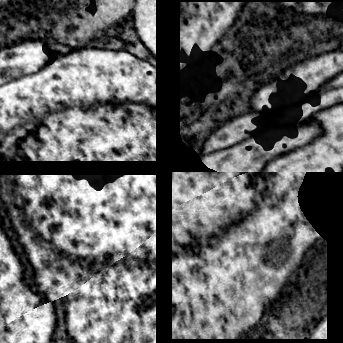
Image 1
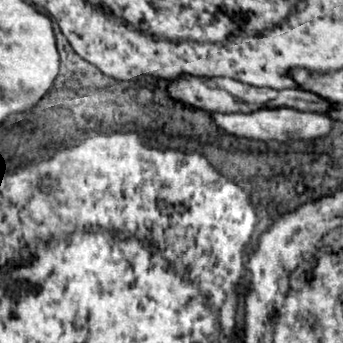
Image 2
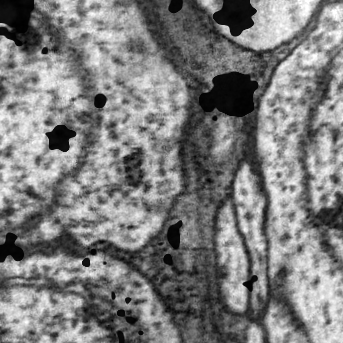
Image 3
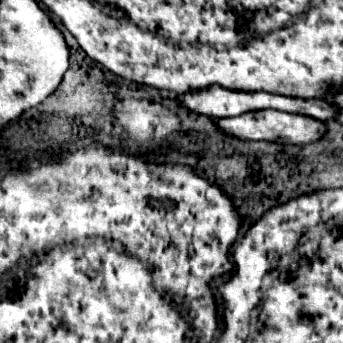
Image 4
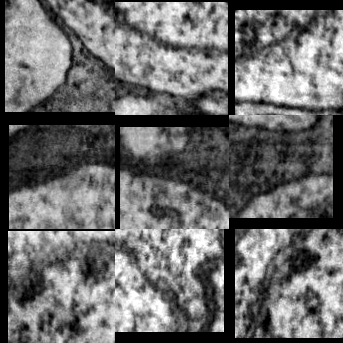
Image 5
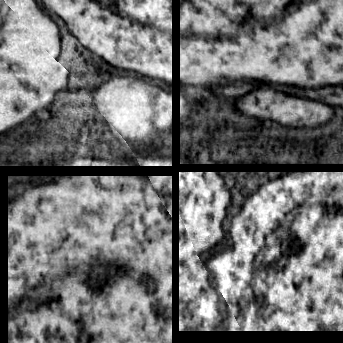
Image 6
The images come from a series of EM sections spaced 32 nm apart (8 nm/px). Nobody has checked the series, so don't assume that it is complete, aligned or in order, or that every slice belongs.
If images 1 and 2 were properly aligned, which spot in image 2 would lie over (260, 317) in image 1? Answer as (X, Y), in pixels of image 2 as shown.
(88, 136)

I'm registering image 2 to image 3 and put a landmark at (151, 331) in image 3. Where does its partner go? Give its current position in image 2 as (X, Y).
(334, 215)

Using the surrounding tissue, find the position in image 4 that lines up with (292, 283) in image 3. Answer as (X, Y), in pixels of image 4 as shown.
(302, 72)

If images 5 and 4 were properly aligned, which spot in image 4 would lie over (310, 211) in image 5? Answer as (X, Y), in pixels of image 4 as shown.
(321, 223)

